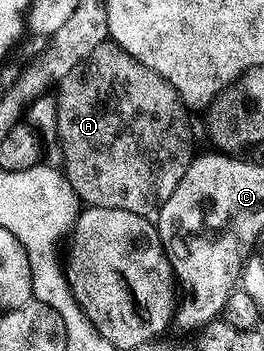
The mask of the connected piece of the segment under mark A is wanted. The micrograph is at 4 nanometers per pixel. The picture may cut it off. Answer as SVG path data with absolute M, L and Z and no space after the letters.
M108 40L56 85L56 94L55 132L63 160L61 170L80 203L144 216L158 211L193 159L188 113L176 91Z

